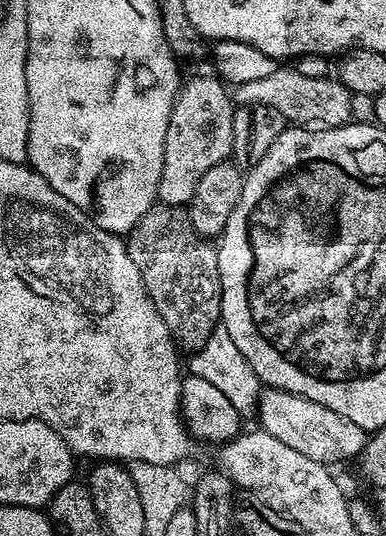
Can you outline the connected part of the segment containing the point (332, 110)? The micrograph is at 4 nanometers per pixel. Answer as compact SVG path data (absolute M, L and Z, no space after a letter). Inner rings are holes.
M284 64L270 76L262 80L237 85L234 98L239 105L253 106L267 104L277 112L282 112L285 123L296 128L327 128L346 126L352 121L352 94L335 77L319 78L316 74L303 74L300 70L291 70L291 65Z

